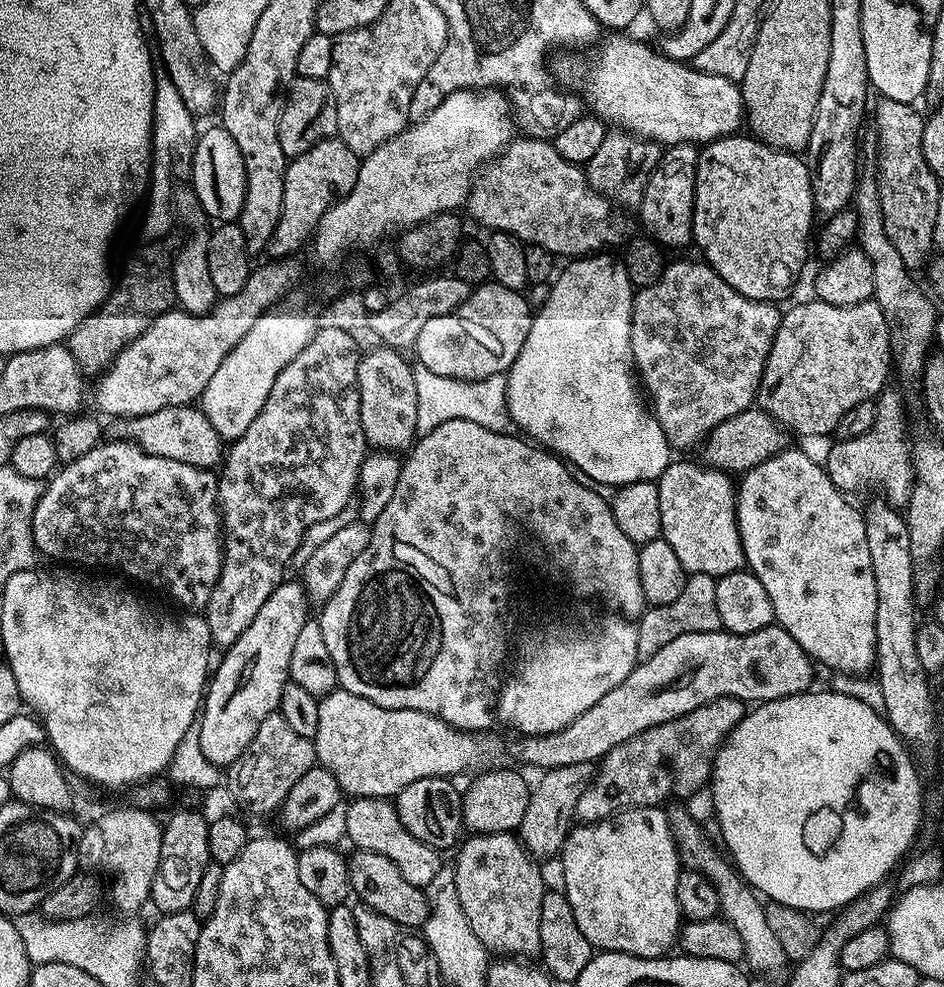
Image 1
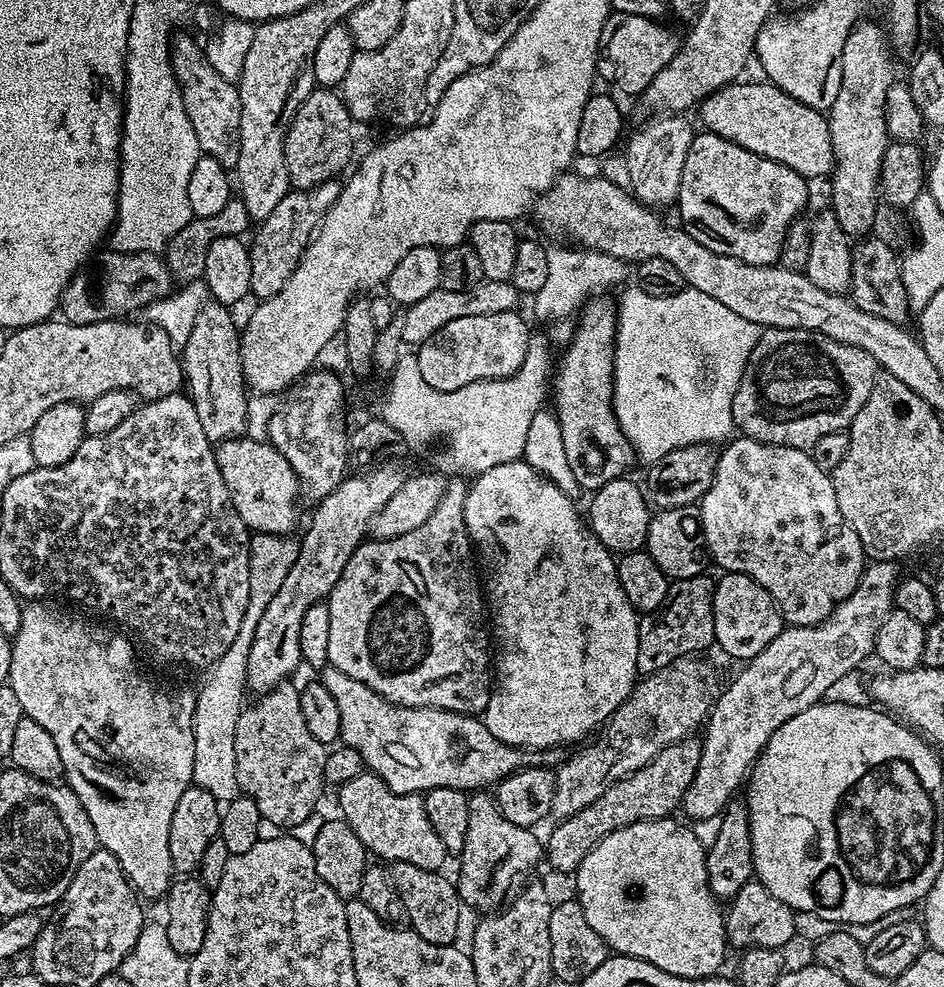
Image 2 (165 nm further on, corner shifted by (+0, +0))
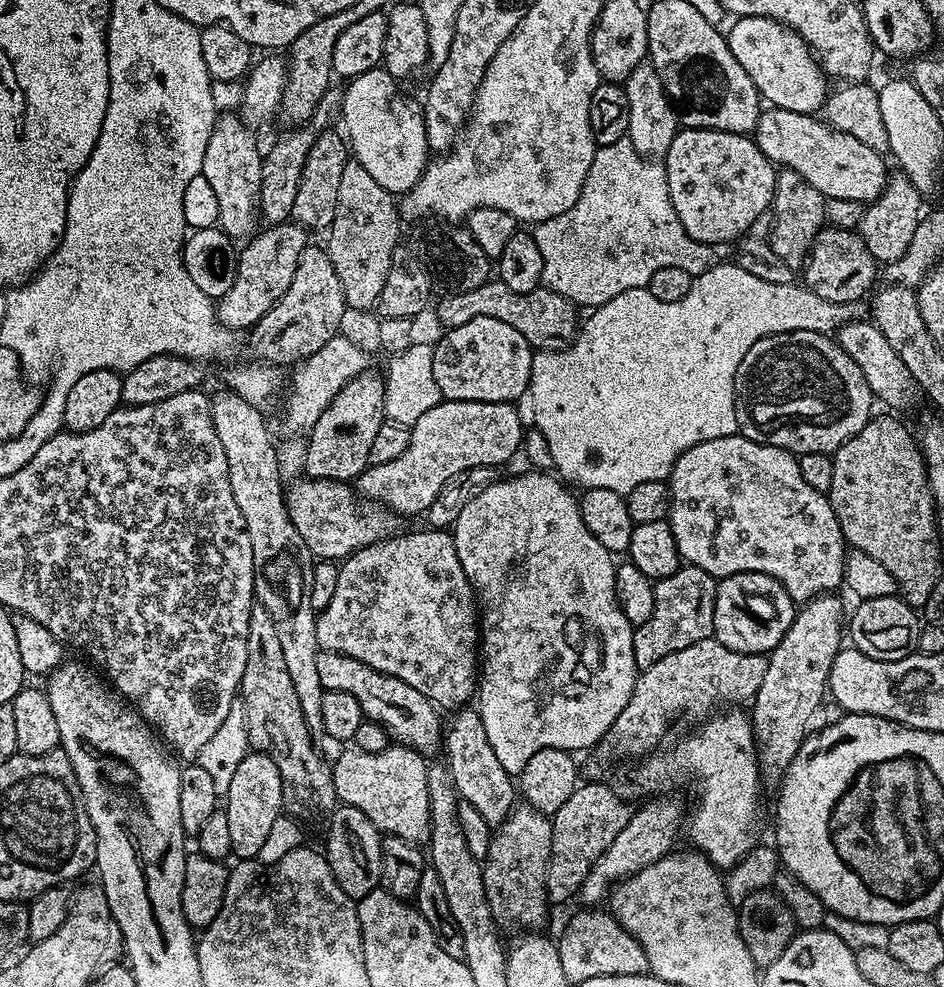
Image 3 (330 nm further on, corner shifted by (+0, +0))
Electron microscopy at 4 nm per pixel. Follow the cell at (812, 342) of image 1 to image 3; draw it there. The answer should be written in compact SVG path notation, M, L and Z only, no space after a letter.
M779 332L754 342L738 366L734 394L739 435L759 444L778 446L797 457L819 452L835 453L868 424L874 412L874 397L858 363L831 335L823 332Z

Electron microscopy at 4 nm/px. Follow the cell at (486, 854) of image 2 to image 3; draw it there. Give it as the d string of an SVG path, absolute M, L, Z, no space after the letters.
M465 706L451 713L452 721L447 721L444 744L448 748L447 767L452 774L452 781L461 800L470 802L482 818L493 826L499 826L511 814L518 800L518 788L514 777L502 770L502 762L494 755L494 749L486 738L482 718L475 707Z

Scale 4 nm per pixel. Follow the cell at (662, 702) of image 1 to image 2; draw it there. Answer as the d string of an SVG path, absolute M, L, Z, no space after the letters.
M331 666L325 667L322 675L322 683L326 690L330 690L334 702L338 702L338 714L342 714L342 744L356 750L364 759L365 769L382 778L382 782L386 782L386 786L390 786L390 790L398 794L423 794L431 788L484 790L523 769L556 766L561 763L562 756L559 756L559 751L529 750L510 746L494 738L483 719L476 716L447 712L441 708L407 708L401 704L391 704L389 700L382 698L382 694L370 690L366 682L358 682L358 678L350 678L350 674L342 674L342 670Z

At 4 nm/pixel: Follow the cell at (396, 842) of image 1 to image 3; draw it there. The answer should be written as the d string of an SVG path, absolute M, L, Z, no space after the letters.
M397 743L380 753L366 753L357 746L345 748L348 749L337 760L331 761L337 801L362 810L384 836L397 836L411 844L423 845L432 833L430 794L426 790L429 761L413 748Z

